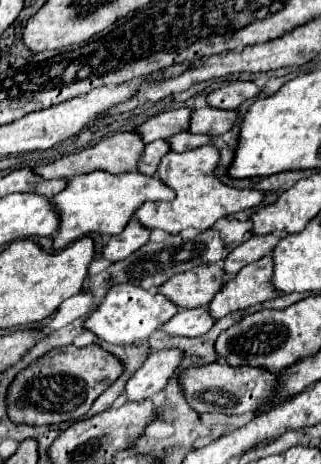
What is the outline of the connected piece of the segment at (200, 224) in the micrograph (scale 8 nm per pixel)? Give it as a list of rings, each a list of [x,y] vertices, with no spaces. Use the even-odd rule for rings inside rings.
[[[200,146],[188,152],[168,152],[168,156],[162,158],[158,166],[158,178],[168,184],[172,190],[176,190],[176,198],[172,202],[146,202],[138,208],[136,218],[146,228],[154,230],[166,230],[172,234],[178,234],[186,228],[196,230],[208,230],[212,224],[216,224],[218,218],[226,218],[230,214],[236,214],[240,210],[248,210],[258,206],[264,200],[264,192],[260,190],[240,190],[224,184],[216,178],[216,168],[220,164],[220,152],[212,146]]]

